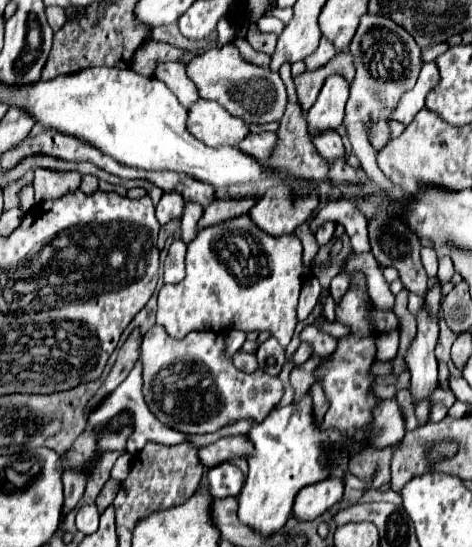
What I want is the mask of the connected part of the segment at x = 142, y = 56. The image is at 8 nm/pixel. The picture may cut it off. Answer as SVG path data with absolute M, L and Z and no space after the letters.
M150 39L146 43L142 43L142 47L134 53L134 59L130 63L130 67L134 71L138 71L140 75L152 75L154 65L160 63L160 59L168 59L168 61L178 61L182 57L186 57L188 51L164 41L156 41Z

